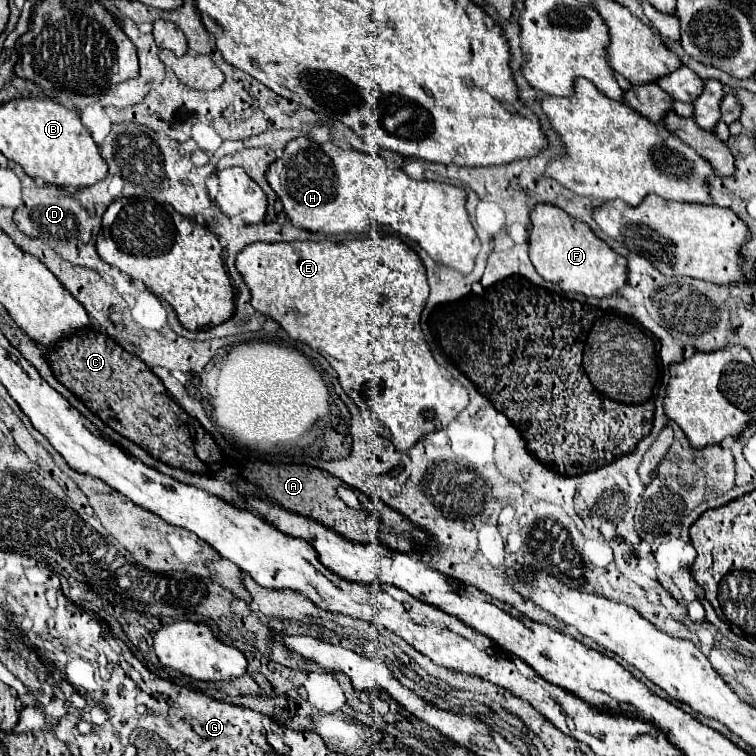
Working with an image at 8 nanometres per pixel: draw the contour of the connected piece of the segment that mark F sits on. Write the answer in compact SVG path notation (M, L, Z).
M539 202L539 206L531 210L529 218L531 218L529 256L531 256L531 262L533 262L535 270L547 282L559 284L563 290L575 290L575 292L581 292L585 296L595 296L595 298L611 296L627 282L627 262L625 262L625 258L619 256L615 250L611 250L601 238L597 238L585 222L571 218L561 208L553 206L553 204L547 204L547 202Z

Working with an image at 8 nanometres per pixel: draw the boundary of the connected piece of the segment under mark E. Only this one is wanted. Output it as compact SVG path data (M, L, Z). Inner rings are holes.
M378 235L375 237L351 238L351 240L345 240L345 244L337 244L337 242L331 242L331 240L321 240L321 242L313 242L313 240L303 240L301 242L301 240L295 240L295 242L275 242L275 244L255 242L255 244L245 246L237 254L235 266L243 274L243 280L245 280L245 284L251 290L251 304L253 304L253 308L257 312L261 312L261 314L277 320L287 330L287 334L291 338L301 340L301 342L309 344L313 350L321 352L323 356L339 362L339 366L335 366L333 370L337 372L341 388L347 392L347 396L363 412L367 410L373 416L377 432L381 436L389 438L395 444L397 450L409 450L417 442L417 438L423 438L427 432L445 428L469 404L467 390L461 386L459 380L455 380L443 366L439 366L435 362L435 358L433 358L433 354L429 350L429 344L425 342L425 336L423 336L423 330L421 330L421 324L419 324L419 316L421 316L421 312L425 308L425 302L427 302L427 296L429 296L429 284L427 284L427 276L425 276L425 266L421 262L421 258L415 254L415 250L411 250L397 236Z

